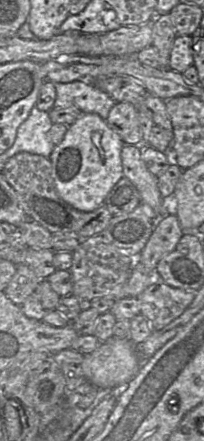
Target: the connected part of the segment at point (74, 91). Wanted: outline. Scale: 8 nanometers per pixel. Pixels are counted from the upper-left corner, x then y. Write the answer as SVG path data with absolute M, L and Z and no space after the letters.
M89 81L55 83L56 99L53 108L78 107L83 113L95 113L106 119L116 104L107 93Z

